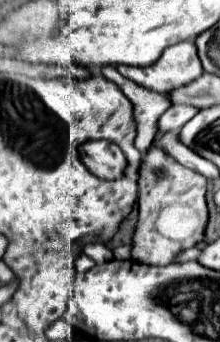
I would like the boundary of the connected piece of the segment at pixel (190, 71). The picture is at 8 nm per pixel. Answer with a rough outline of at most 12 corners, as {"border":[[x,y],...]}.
{"border":[[194,41],[162,53],[154,67],[116,67],[126,79],[170,95],[204,69]]}

